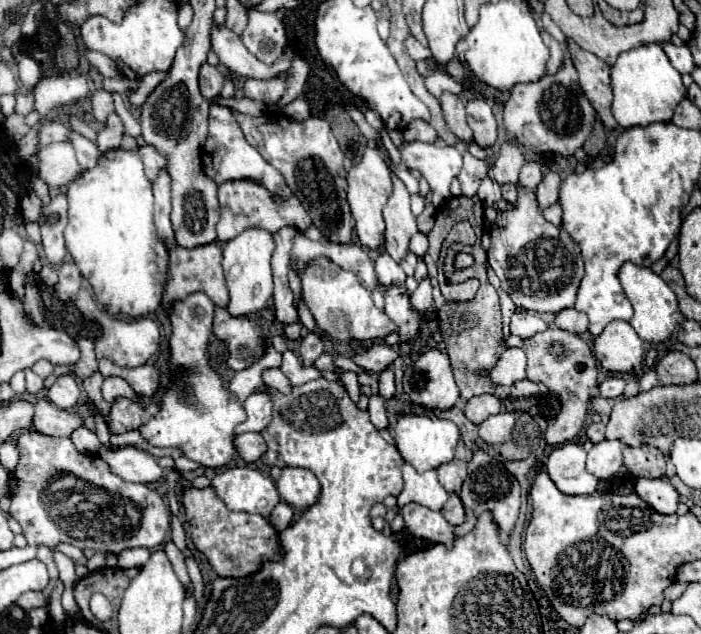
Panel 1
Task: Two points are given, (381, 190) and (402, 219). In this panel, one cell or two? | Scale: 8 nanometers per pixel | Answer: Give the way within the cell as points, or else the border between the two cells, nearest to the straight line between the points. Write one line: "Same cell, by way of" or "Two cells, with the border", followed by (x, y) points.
Two cells, with the border (381, 248), (384, 244), (386, 228), (382, 211), (388, 202), (389, 196), (392, 194), (392, 174), (390, 173), (392, 169)

